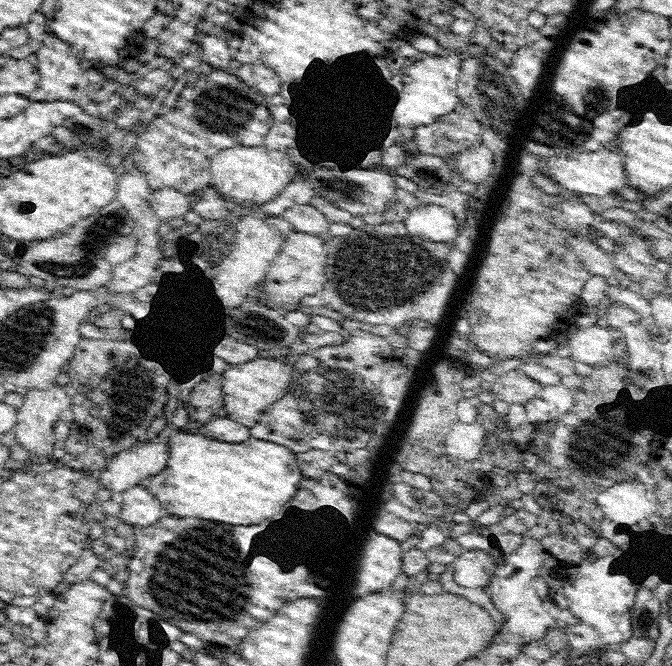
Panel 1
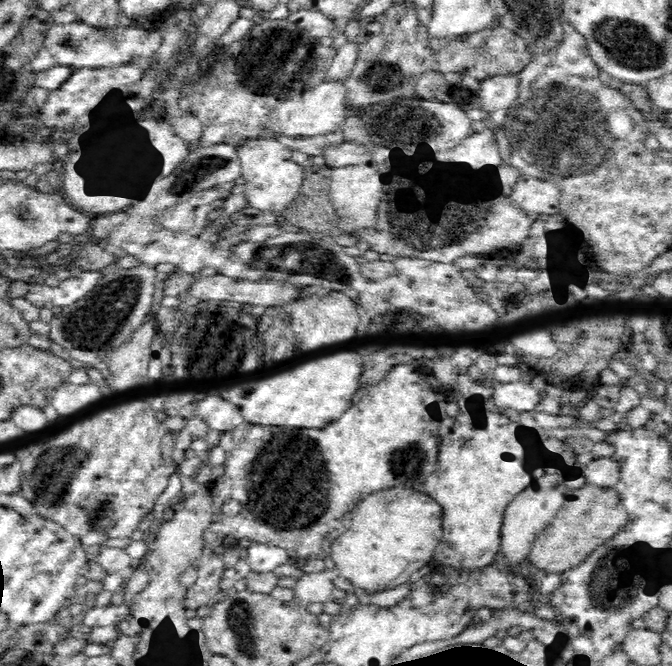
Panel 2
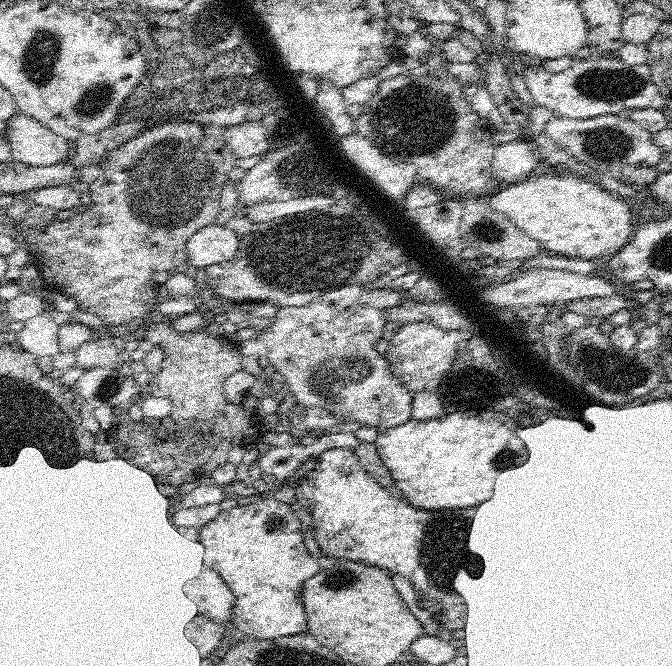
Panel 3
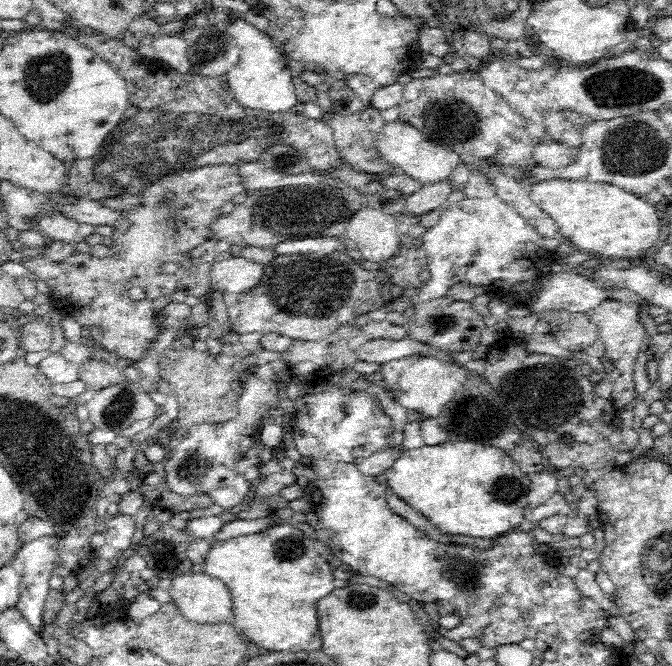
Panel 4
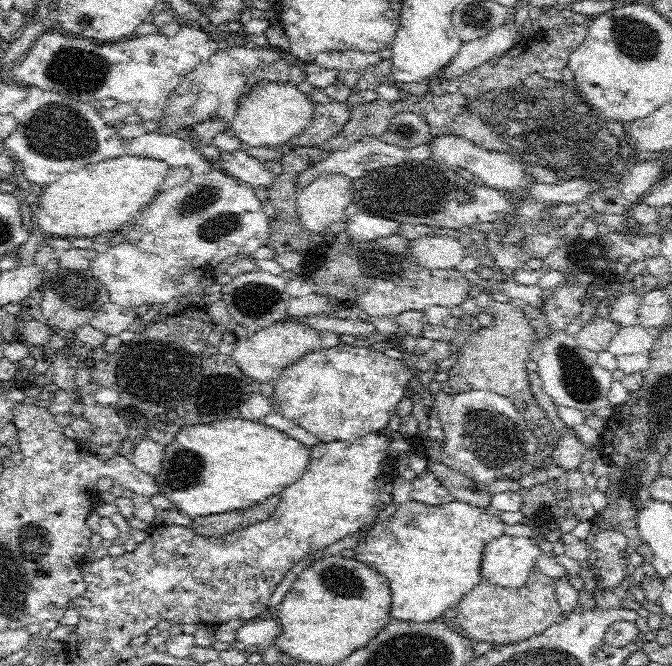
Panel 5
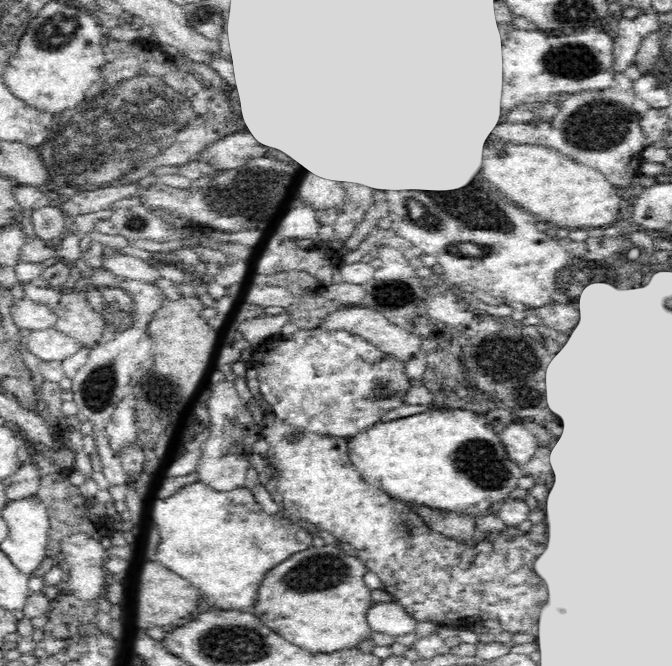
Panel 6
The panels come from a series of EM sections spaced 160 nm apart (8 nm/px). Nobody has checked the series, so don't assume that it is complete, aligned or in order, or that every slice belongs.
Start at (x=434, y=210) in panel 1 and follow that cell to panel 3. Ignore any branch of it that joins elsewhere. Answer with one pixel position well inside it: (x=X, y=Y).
(x=263, y=211)

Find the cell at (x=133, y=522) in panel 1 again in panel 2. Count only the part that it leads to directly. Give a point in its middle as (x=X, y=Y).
(x=219, y=415)

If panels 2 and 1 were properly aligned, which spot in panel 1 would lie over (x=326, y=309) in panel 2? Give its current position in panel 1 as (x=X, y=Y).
(x=257, y=365)

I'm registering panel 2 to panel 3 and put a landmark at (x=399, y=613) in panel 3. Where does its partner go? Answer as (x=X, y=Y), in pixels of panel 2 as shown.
(x=353, y=535)

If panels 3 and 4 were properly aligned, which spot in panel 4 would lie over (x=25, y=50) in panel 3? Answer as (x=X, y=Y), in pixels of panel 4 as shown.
(x=32, y=85)

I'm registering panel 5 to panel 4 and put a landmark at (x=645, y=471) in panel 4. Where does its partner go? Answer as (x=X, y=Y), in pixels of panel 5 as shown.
(x=49, y=455)

